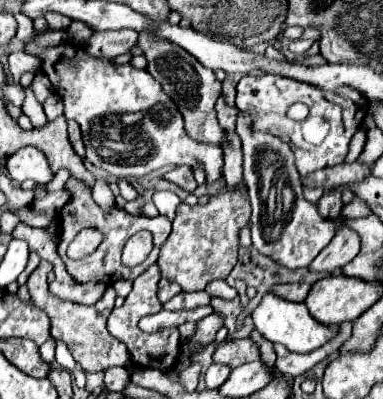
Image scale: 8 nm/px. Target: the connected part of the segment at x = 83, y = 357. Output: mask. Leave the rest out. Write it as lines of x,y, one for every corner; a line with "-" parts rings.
41,261
39,267
31,273
31,277
27,281
27,287
29,287
29,293
31,293
31,301
35,301
35,307
43,309
49,315
49,319
51,319
51,335
55,339
61,339
69,347
73,359
87,373
105,371
107,367
115,367
115,365
129,365
131,355
129,355
127,347
121,341
117,341
115,337
111,337
109,331
107,331
107,317
113,311
113,303
115,303
115,297
117,297
113,287
109,287
105,291
103,299
99,303
95,303
93,307
85,307
85,305
79,305
79,303
63,301
49,293
47,277
51,273
51,269
53,269
51,263

